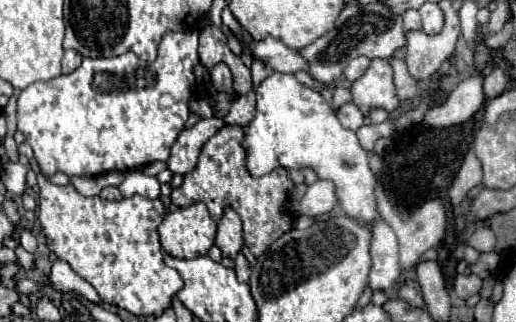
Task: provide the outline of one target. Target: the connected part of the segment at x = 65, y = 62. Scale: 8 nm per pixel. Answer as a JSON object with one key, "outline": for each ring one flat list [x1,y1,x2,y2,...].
{"outline":[[74,49,66,51,66,53,64,53,64,59,62,59,62,73,64,73,64,75,66,75,66,73,72,73,72,71,80,65,80,61,82,61,82,57,80,57,78,51,74,51]]}

